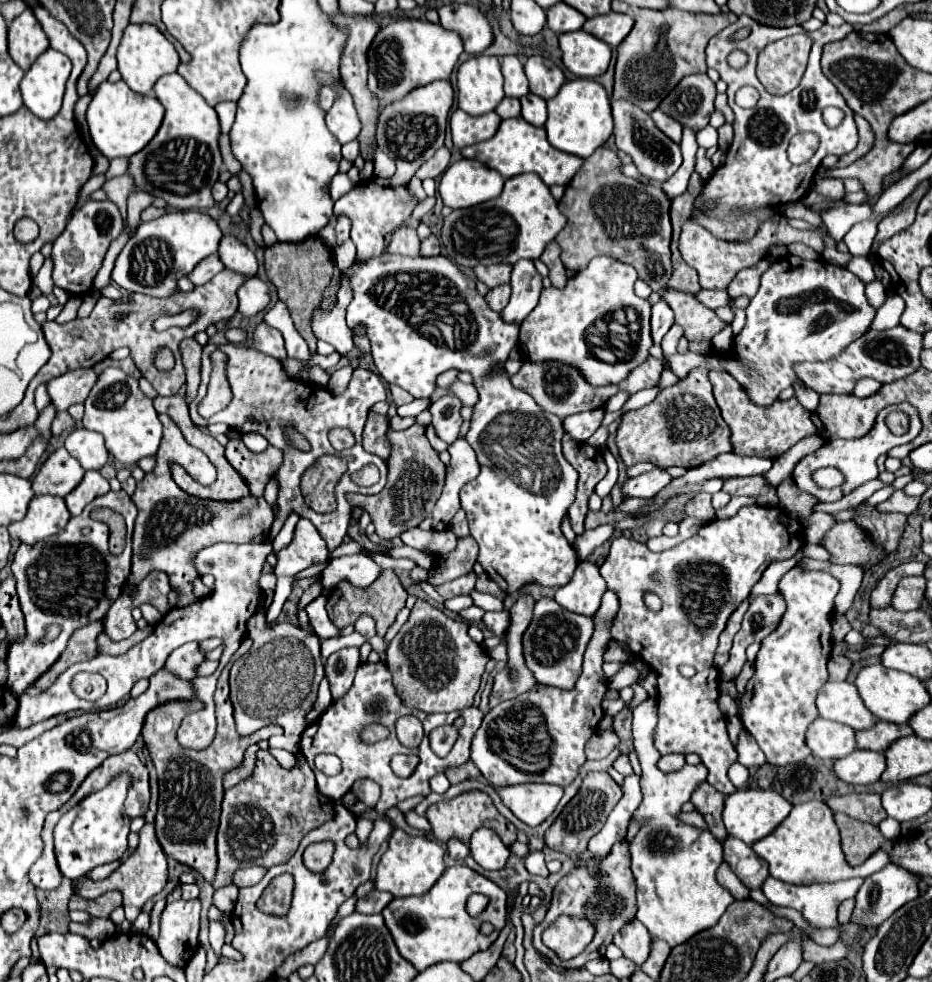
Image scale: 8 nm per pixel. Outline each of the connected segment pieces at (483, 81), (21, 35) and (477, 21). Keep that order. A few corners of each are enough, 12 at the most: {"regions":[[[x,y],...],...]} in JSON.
{"regions":[[[497,57],[461,63],[457,105],[469,115],[493,111],[503,93]],[[27,7],[9,23],[9,55],[23,71],[49,39]],[[473,5],[439,9],[441,27],[461,35],[469,55],[493,43],[485,13]]]}

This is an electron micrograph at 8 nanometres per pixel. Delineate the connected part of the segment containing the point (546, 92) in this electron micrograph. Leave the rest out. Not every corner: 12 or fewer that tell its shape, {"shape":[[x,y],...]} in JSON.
{"shape":[[529,57],[523,69],[529,91],[551,99],[565,83],[545,57]]}

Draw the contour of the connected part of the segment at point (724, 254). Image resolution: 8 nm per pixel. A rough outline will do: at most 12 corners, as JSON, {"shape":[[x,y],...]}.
{"shape":[[781,213],[755,239],[715,239],[693,217],[679,251],[702,288],[727,289],[775,245],[823,251],[819,231],[799,231]]}

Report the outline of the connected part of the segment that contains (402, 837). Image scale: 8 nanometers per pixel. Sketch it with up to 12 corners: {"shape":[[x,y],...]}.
{"shape":[[351,811],[392,826],[375,887],[395,897],[427,893],[445,871],[445,849],[411,837],[385,815]]}

